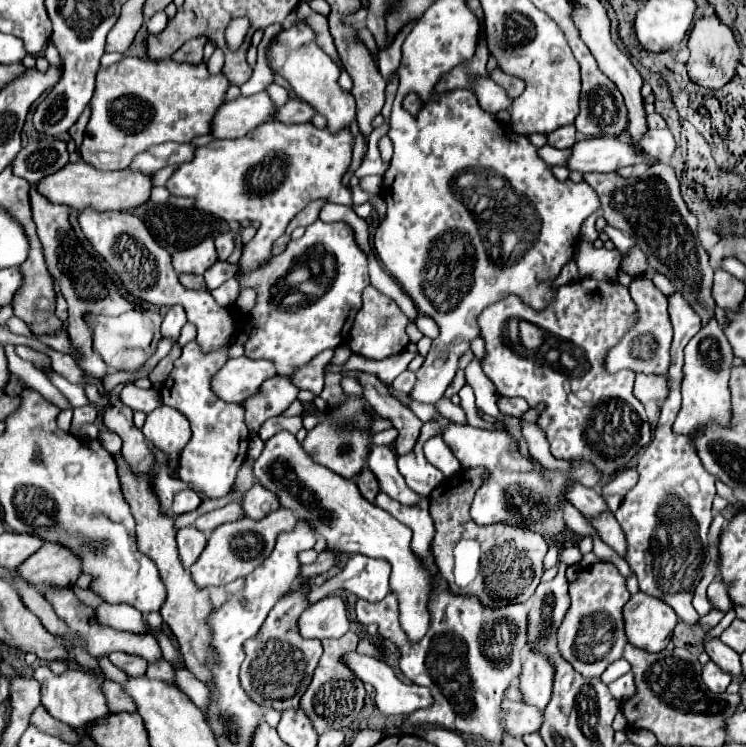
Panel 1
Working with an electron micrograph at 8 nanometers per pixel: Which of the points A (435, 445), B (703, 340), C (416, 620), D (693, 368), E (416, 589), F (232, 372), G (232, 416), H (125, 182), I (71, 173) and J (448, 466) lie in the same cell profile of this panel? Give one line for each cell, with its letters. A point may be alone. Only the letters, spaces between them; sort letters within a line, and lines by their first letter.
A J
B D
C E
F
G
H I

